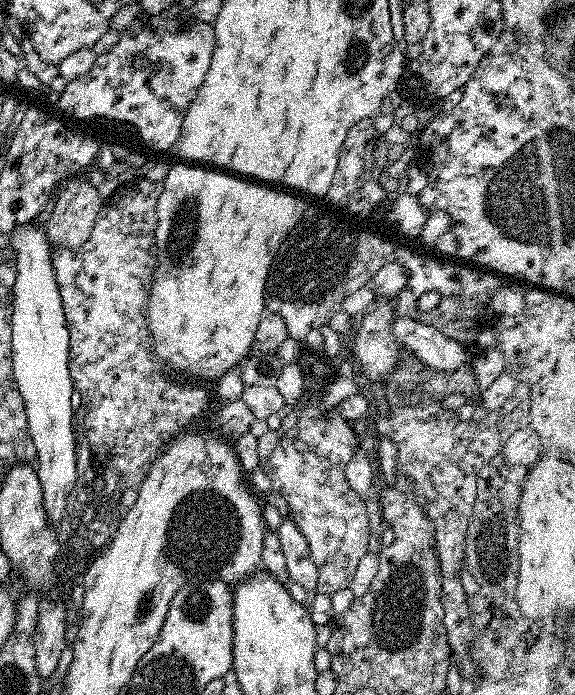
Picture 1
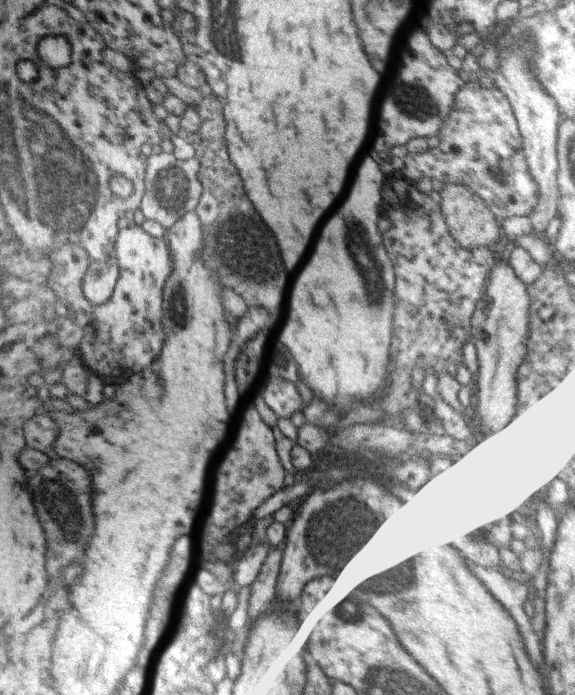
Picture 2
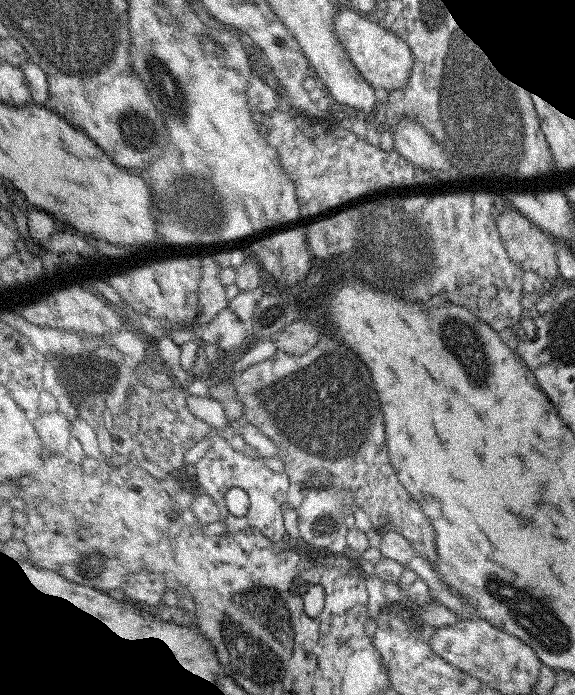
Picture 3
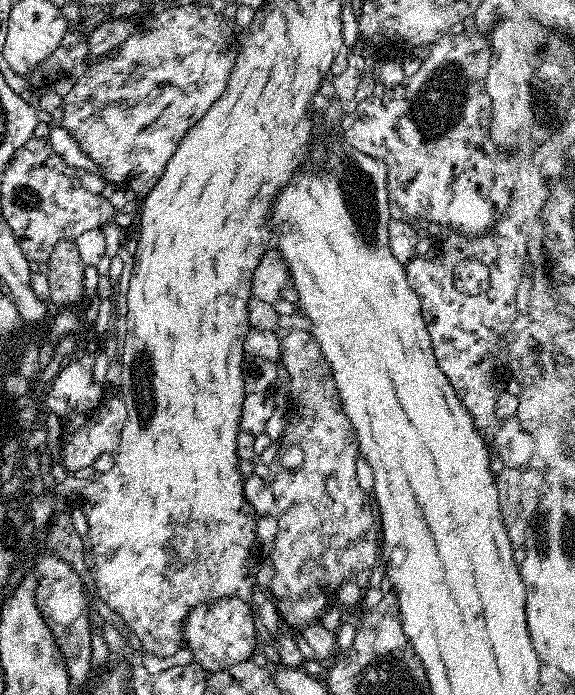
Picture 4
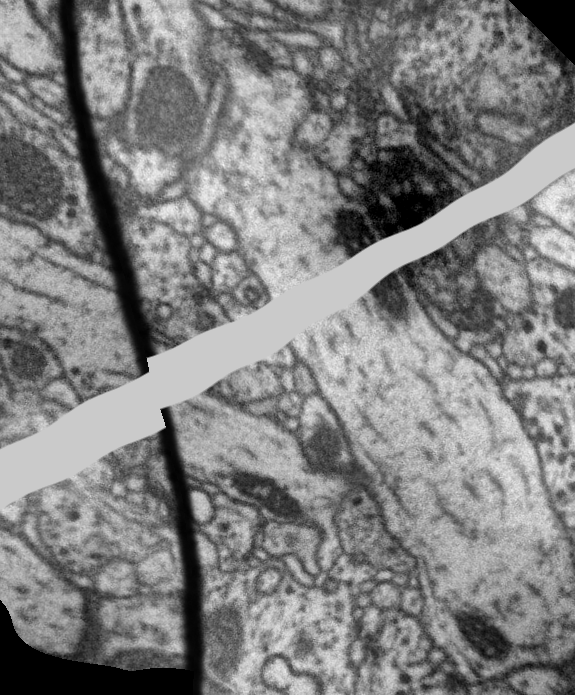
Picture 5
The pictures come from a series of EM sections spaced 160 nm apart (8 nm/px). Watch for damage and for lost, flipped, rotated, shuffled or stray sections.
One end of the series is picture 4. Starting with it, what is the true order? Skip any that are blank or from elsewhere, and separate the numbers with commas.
4, 5, 2, 1, 3

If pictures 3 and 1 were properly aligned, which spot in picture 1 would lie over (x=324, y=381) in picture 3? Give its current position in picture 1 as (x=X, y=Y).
(x=296, y=279)

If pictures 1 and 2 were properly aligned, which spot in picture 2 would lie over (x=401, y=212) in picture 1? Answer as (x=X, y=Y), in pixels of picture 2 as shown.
(x=152, y=177)

